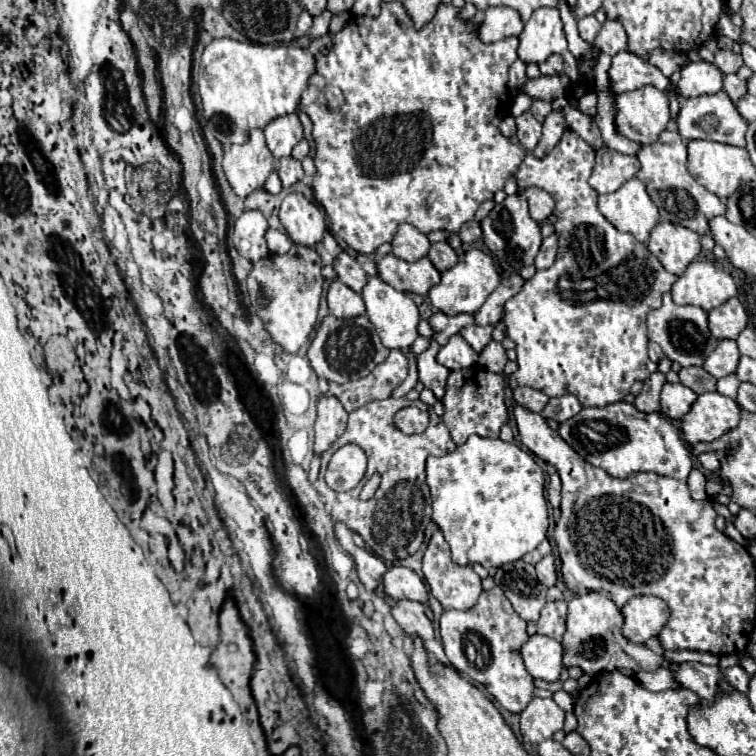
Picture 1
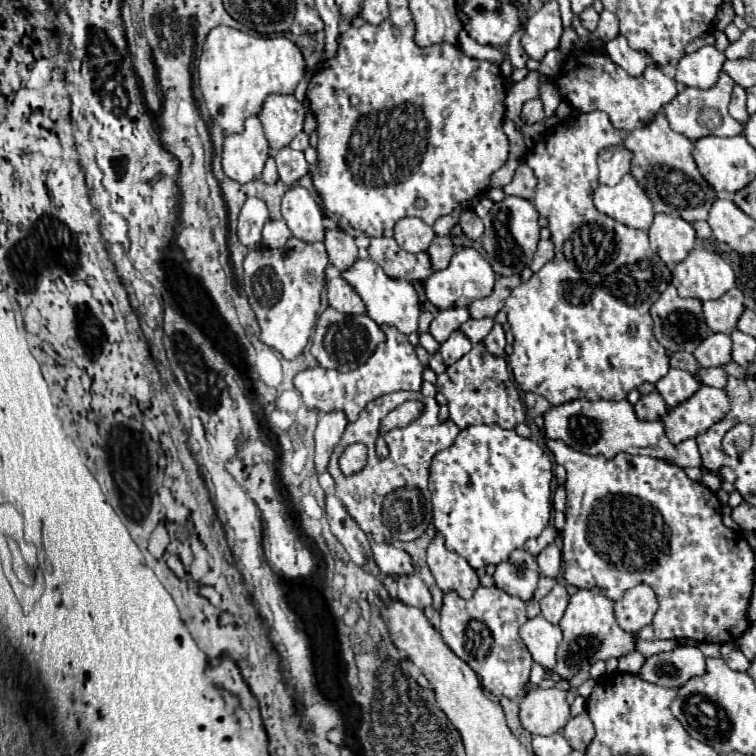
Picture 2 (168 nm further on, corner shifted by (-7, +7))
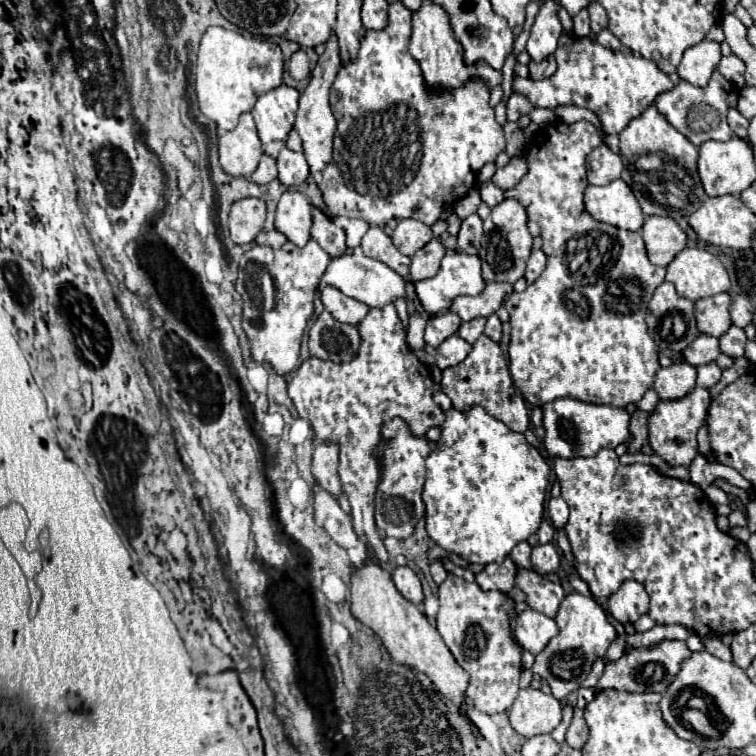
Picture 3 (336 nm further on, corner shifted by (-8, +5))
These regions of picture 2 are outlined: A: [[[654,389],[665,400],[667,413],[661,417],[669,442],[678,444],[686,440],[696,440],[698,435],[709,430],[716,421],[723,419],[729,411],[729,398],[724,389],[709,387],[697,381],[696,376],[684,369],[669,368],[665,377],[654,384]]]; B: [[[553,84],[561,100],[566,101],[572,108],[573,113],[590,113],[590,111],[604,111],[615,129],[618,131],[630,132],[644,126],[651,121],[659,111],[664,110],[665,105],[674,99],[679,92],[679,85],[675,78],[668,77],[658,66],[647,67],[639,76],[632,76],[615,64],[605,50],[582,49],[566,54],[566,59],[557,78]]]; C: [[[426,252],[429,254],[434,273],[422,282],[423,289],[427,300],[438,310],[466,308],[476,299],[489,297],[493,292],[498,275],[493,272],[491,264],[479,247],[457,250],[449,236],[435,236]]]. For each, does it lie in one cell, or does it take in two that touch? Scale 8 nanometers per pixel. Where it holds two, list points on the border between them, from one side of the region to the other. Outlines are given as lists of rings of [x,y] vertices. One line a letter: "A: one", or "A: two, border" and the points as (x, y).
A: two, border (702, 384), (691, 396), (668, 409)
B: one
C: two, border (456, 249), (450, 257), (447, 266), (434, 272)

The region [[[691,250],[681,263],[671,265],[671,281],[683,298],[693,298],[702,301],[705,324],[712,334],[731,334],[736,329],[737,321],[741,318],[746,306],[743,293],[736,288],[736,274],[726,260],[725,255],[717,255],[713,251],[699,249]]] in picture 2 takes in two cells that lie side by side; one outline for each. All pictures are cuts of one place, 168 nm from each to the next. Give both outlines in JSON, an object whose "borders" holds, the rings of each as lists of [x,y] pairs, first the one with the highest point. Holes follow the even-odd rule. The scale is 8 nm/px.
{"borders":[[[[691,250],[681,263],[671,265],[671,281],[683,298],[709,301],[719,299],[727,291],[736,288],[736,274],[725,255],[713,251]]],[[[733,288],[719,299],[702,302],[702,308],[705,324],[712,334],[731,334],[746,306],[743,293]]]]}

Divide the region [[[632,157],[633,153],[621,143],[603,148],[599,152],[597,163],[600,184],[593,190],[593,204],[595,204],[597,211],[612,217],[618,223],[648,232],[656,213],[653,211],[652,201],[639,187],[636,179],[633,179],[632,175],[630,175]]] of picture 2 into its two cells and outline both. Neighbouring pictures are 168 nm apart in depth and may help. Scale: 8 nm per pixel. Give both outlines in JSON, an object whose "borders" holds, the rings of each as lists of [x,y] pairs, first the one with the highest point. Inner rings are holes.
{"borders":[[[[619,145],[603,148],[598,154],[598,180],[601,185],[617,185],[625,175],[630,174],[633,153]]],[[[630,174],[625,175],[617,185],[599,184],[593,190],[593,204],[597,211],[618,223],[645,232],[648,232],[656,215],[652,201]]]]}

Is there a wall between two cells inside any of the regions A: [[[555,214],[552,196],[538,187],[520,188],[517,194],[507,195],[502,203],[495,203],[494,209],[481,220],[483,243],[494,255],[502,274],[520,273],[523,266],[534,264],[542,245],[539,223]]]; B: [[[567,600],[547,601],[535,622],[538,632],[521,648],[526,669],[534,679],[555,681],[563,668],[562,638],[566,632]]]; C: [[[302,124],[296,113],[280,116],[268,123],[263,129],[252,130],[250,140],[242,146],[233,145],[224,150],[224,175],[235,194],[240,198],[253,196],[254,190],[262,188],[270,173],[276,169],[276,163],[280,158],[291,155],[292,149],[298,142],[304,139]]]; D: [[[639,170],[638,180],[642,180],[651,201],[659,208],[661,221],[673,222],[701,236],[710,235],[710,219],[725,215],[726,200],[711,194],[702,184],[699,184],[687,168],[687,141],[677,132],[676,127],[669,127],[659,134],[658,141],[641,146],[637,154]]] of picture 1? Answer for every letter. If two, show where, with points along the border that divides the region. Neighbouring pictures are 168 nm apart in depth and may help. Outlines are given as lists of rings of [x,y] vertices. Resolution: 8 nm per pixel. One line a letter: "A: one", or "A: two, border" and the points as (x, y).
A: two, border (520, 192), (528, 206), (529, 215), (539, 222)
B: two, border (537, 634), (549, 635), (560, 642)
C: two, border (263, 130), (268, 149), (278, 159)
D: one

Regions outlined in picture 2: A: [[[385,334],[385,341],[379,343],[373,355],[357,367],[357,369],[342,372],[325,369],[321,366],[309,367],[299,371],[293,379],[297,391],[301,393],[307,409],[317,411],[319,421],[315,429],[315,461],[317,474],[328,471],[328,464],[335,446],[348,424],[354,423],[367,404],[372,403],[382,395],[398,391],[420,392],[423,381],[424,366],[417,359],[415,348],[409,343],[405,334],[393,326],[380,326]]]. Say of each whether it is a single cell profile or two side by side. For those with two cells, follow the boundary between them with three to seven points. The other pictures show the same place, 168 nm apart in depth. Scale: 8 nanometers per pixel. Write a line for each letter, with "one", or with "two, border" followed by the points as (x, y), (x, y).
A: two, border (318, 412), (340, 410), (345, 415), (348, 423)

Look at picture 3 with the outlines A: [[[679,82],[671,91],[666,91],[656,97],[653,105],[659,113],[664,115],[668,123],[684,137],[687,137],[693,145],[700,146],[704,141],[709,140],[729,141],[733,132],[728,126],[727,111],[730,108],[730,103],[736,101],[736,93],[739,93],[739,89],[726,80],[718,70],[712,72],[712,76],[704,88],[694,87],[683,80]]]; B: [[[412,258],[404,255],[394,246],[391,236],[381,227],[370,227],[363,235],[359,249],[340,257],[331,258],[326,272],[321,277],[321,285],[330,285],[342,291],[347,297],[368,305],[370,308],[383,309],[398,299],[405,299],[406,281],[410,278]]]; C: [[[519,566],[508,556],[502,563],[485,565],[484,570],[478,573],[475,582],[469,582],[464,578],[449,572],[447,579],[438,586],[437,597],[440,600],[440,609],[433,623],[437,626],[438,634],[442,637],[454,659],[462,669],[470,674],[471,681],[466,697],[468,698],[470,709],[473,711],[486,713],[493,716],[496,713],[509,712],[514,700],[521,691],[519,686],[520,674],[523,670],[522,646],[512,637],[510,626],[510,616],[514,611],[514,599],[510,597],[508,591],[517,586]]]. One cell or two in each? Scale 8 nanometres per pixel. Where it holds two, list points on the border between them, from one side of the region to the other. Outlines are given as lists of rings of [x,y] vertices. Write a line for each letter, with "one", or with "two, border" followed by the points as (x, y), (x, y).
A: one
B: two, border (359, 249), (371, 258), (380, 260), (406, 280)
C: two, border (475, 581), (484, 590), (500, 590), (507, 593)

